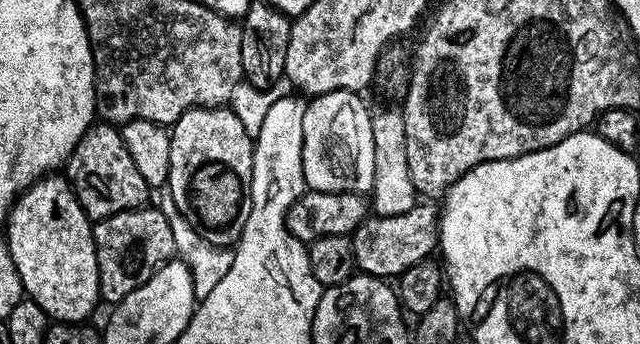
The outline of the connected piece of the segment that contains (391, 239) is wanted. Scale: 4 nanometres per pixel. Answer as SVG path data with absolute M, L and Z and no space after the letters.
M423 201L417 203L409 211L397 216L368 216L351 235L356 268L372 277L393 279L404 273L413 264L430 258L438 248L440 212L440 208L434 202Z

